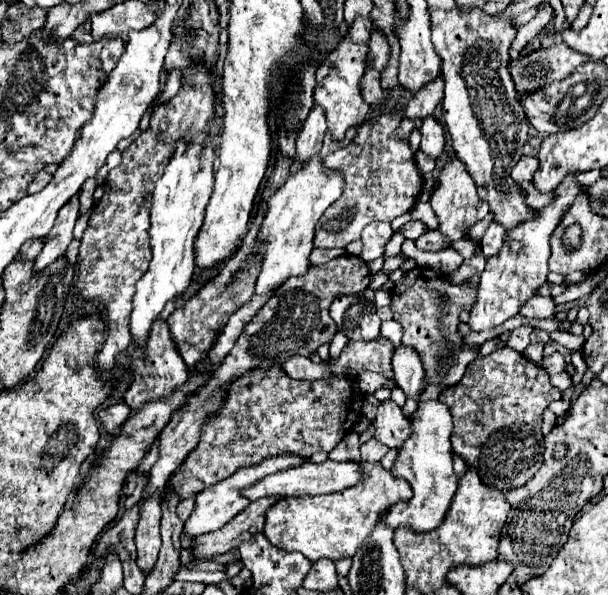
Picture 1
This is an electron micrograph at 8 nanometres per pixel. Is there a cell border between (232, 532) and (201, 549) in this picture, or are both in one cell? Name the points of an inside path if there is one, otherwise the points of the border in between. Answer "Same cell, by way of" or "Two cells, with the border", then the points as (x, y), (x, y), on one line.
Same cell, by way of (214, 538)

